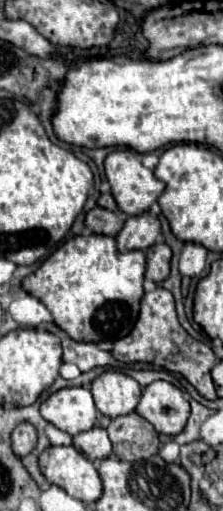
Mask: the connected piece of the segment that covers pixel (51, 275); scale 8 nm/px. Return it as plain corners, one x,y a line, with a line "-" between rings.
77,235
65,241
53,255
49,255
41,267
23,279
23,289
43,301
43,305
51,311
55,325
59,325
71,339
75,341
115,341
131,333
137,315
139,301
143,297
143,273
145,273
145,253
143,251
127,251
119,253
115,247
115,239
107,235

